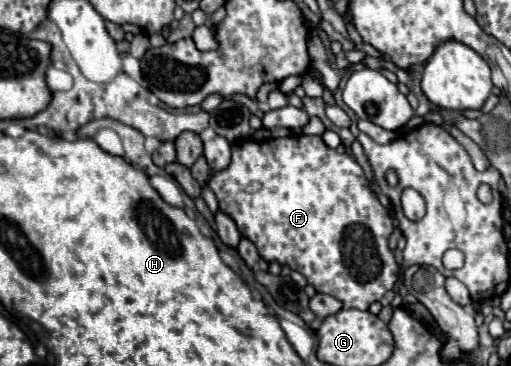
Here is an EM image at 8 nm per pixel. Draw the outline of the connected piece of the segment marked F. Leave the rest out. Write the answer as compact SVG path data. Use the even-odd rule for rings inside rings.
M280 137L274 139L274 147L272 143L260 141L234 143L230 165L214 171L208 187L218 197L220 209L234 219L240 235L256 245L262 259L302 273L318 293L340 299L344 309L366 311L394 287L398 265L388 249L388 237L394 231L392 219L368 189L368 181L356 159L326 147L320 137Z

